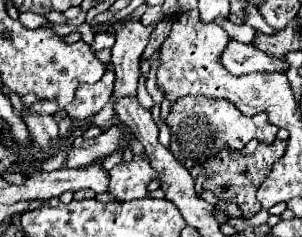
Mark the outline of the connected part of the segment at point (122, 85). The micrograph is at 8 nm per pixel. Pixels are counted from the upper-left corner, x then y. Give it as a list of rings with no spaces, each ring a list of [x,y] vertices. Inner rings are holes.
[[[129,16],[123,20],[123,26],[115,32],[115,46],[113,64],[115,64],[115,92],[113,98],[135,96],[137,94],[137,80],[139,80],[139,64],[141,54],[147,46],[151,28],[143,26],[137,16]]]

